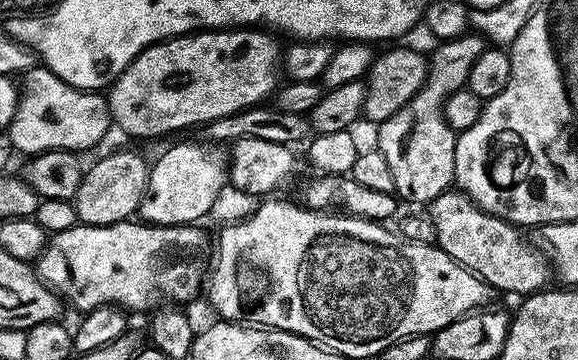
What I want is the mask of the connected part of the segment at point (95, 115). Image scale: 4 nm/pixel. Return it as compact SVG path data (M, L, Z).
M43 66L32 67L30 76L31 121L19 132L19 148L27 158L41 156L44 152L87 152L113 132L111 110L102 95L78 92Z

